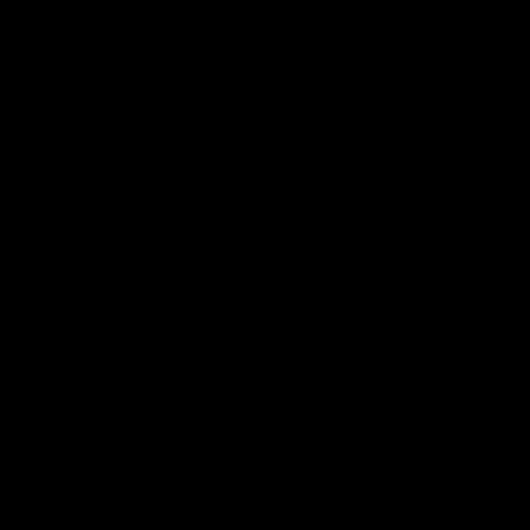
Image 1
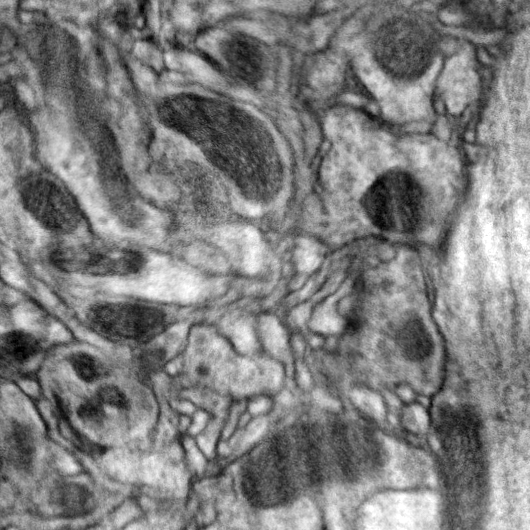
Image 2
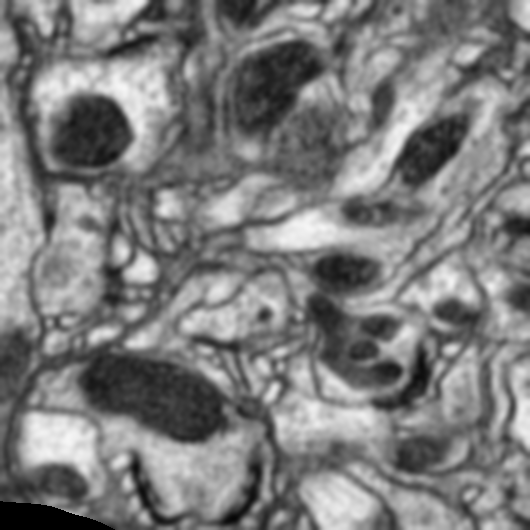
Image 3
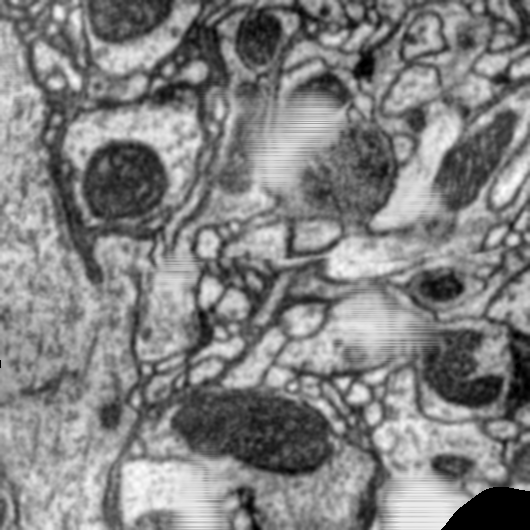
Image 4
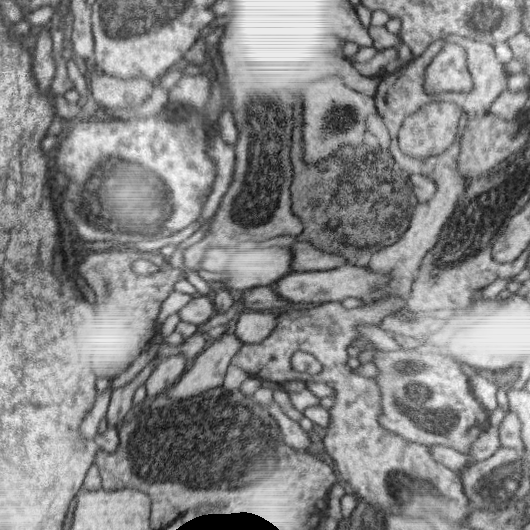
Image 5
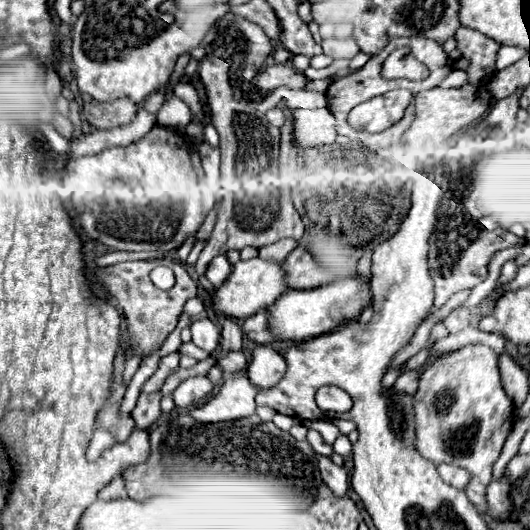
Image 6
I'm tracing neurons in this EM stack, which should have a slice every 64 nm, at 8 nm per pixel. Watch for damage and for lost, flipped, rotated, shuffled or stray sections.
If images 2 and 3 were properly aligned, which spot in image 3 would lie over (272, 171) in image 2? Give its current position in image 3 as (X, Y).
(234, 112)

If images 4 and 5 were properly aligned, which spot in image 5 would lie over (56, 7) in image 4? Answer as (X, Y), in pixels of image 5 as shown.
(67, 9)

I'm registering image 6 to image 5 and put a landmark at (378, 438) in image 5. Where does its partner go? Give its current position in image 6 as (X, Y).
(399, 469)

